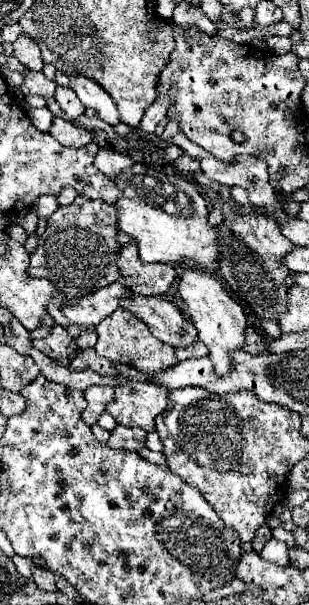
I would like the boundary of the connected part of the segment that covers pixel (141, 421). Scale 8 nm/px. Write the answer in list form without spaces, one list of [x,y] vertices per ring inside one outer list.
[[[128,381],[114,391],[114,399],[106,405],[106,411],[118,425],[138,427],[154,431],[154,419],[168,407],[170,391],[154,383]]]

